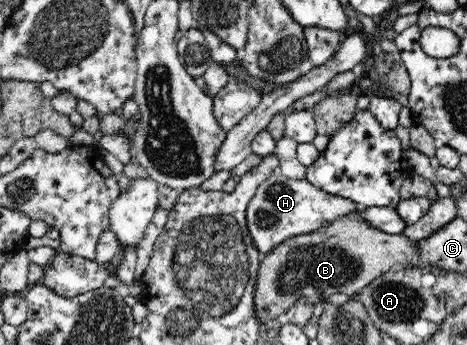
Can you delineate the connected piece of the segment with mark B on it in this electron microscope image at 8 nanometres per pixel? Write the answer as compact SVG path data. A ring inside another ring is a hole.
M338 218L331 221L327 228L322 227L314 232L285 240L283 244L261 259L255 292L253 292L253 317L261 323L281 319L287 312L287 308L291 308L299 296L306 296L308 302L311 303L321 302L323 296L330 297L335 292L344 292L350 298L354 298L367 284L386 274L391 266L395 264L415 265L417 260L418 253L414 242L405 238L403 234L386 234L356 218Z

